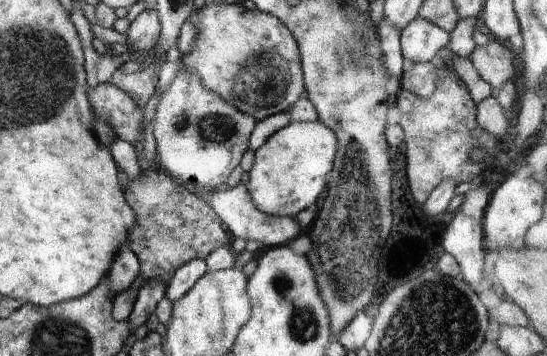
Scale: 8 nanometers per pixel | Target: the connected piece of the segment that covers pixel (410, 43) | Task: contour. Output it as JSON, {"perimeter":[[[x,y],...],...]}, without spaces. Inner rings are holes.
{"perimeter":[[[416,16],[401,31],[402,55],[412,62],[430,62],[440,50],[449,46],[451,34],[422,18]]]}

